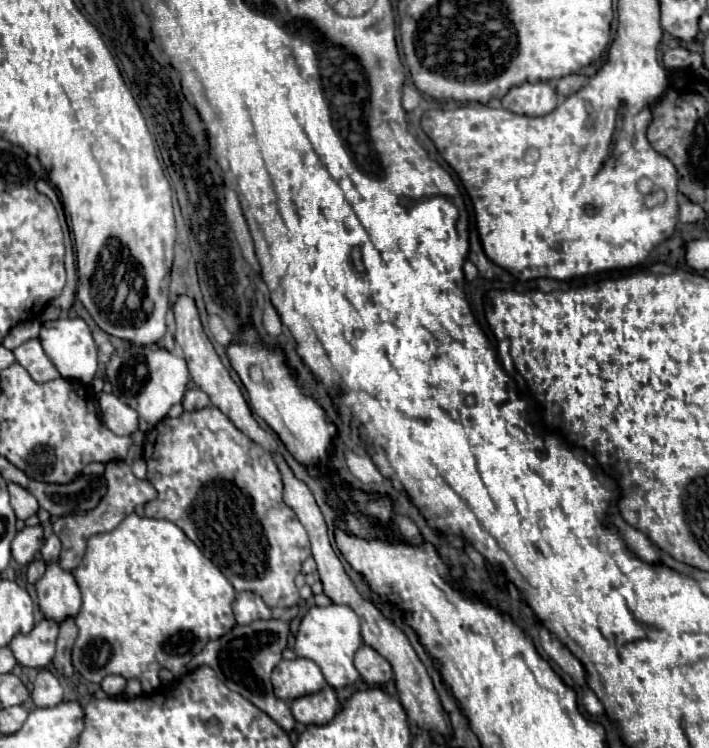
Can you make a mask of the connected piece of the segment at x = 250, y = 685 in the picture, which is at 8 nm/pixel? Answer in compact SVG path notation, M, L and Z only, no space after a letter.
M255 620L247 626L235 626L231 632L221 636L215 642L209 642L191 662L189 670L197 666L211 666L217 674L217 678L233 692L239 692L245 696L251 704L261 708L265 714L269 714L285 732L291 732L295 726L295 718L291 714L291 708L287 702L273 696L271 688L271 672L281 662L281 652L287 646L289 636L289 622L285 620Z

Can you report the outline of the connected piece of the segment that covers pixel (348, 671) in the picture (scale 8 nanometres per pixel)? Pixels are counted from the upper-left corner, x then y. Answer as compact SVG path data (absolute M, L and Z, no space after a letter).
M331 604L327 608L315 606L303 616L293 650L299 658L313 660L321 668L325 680L333 688L341 690L341 688L347 688L347 686L359 682L359 678L361 678L353 664L353 656L361 644L363 644L363 640L361 640L361 630L359 630L359 616L349 606Z

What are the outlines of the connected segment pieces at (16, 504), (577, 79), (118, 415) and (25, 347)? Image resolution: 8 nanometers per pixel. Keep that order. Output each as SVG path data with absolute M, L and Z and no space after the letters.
M9 482L9 494L11 494L11 508L15 510L17 518L27 520L29 516L37 514L39 504L37 504L37 500L25 488L21 488L19 484Z
M571 74L571 76L565 76L561 80L557 80L555 84L555 90L561 98L567 98L571 94L575 94L581 86L585 84L585 76L579 76L579 74Z
M99 392L99 412L101 420L113 432L129 434L125 428L137 428L137 412L129 408L125 402L117 400L113 392Z
M37 338L23 342L19 348L13 350L13 354L15 354L15 360L31 374L31 378L37 384L45 384L45 382L61 376L59 370L55 368L55 364L49 360L49 356L43 352Z

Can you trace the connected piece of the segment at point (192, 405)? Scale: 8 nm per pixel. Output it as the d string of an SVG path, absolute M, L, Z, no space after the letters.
M199 388L187 390L185 398L183 398L183 406L185 406L185 410L201 410L201 408L209 406L209 396Z

